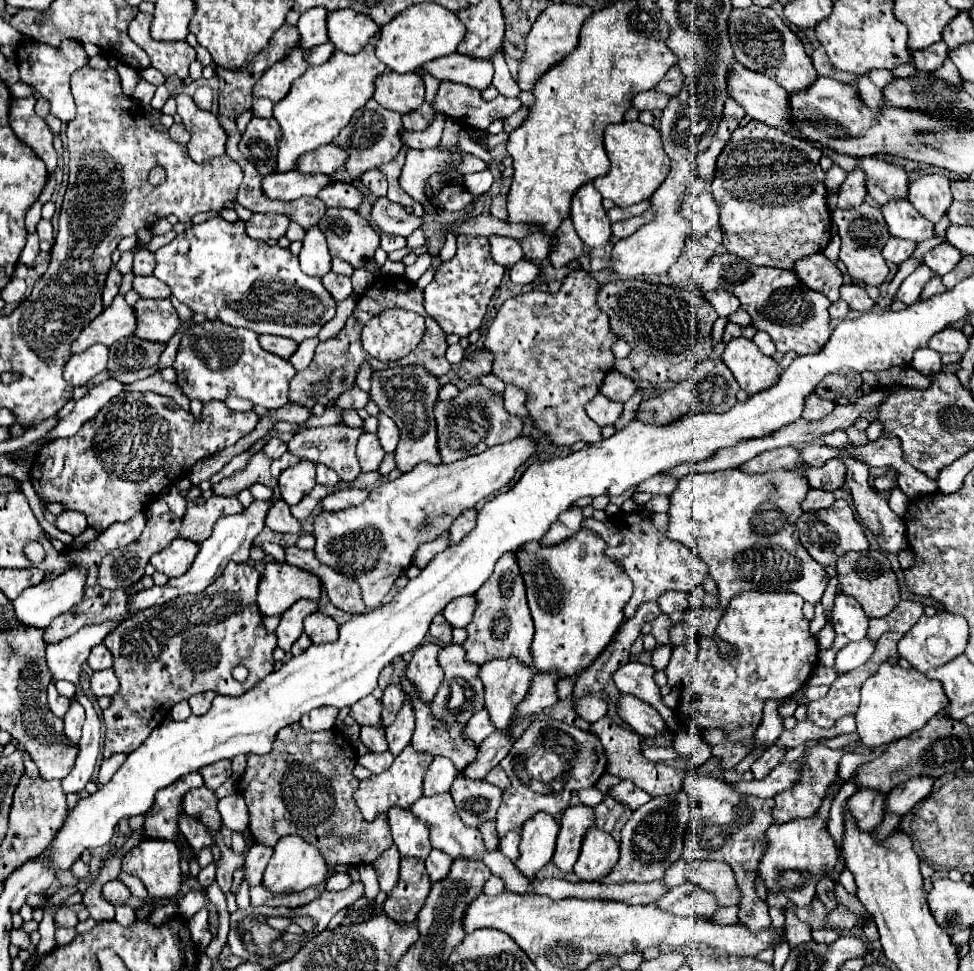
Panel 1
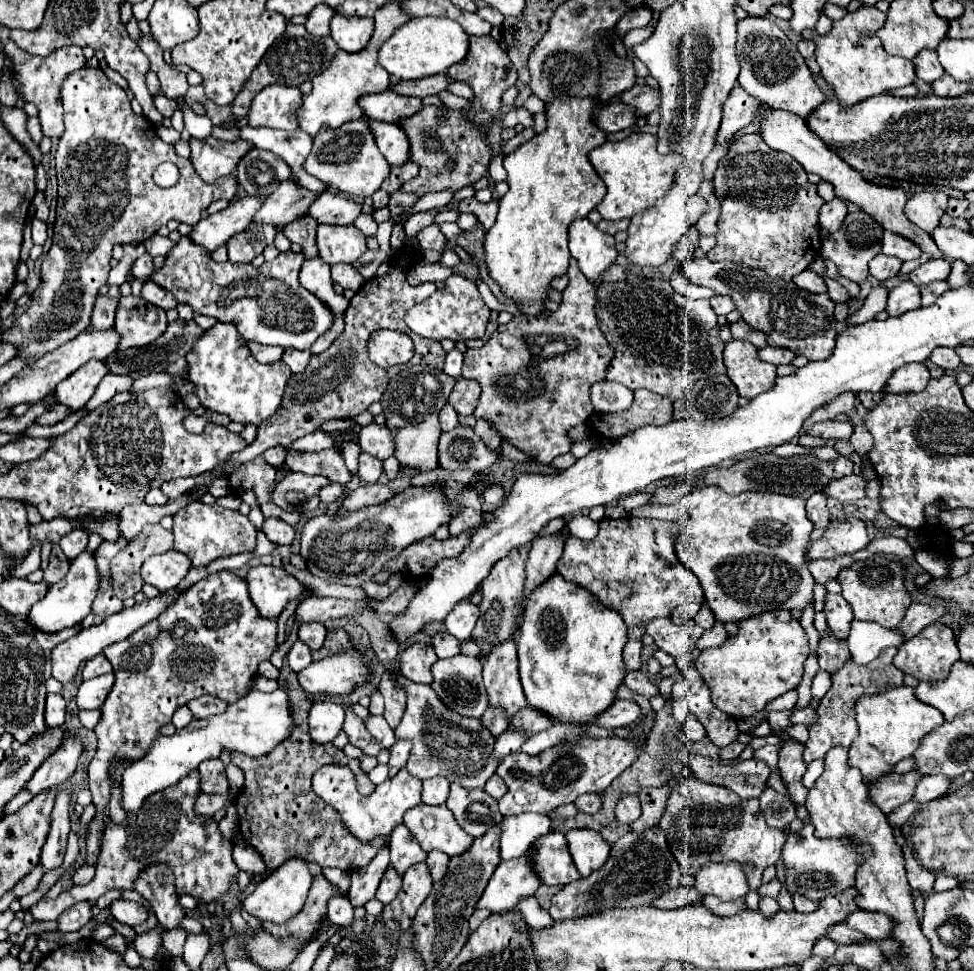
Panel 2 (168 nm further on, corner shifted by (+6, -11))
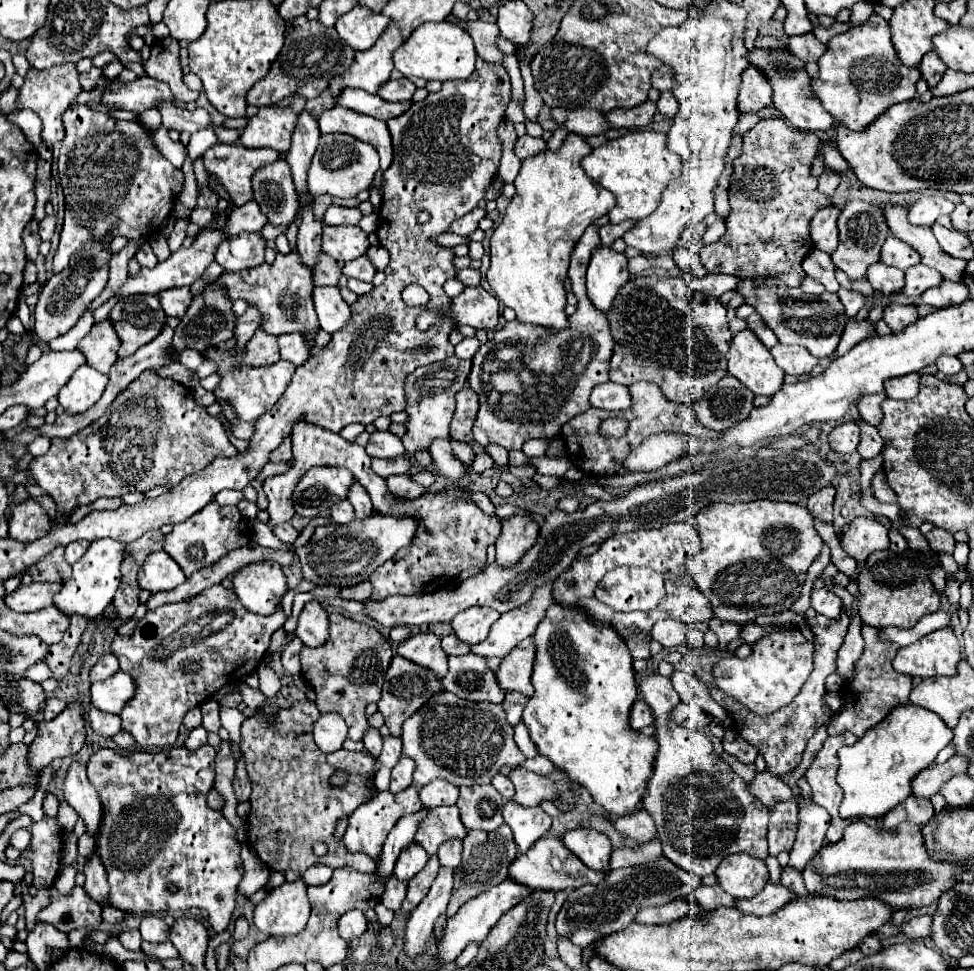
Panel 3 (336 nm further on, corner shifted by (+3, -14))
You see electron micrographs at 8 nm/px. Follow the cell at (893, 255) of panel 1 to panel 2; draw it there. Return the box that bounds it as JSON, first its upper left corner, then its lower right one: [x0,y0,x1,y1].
[870,255,902,281]

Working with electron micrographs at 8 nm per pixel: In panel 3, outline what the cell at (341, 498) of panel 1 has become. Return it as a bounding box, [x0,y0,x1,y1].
[385,474,425,500]

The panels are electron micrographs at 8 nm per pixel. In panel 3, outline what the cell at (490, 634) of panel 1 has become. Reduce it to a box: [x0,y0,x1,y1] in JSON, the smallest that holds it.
[497,516,539,568]

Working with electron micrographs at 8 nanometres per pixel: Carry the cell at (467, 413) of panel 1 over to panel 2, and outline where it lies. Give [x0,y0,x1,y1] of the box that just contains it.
[438,425,496,473]

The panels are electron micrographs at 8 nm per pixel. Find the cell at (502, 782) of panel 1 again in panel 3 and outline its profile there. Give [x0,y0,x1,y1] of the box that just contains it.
[491,774,515,800]

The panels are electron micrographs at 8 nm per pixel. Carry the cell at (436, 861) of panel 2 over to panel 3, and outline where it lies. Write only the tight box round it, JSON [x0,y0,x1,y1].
[437,840,461,868]

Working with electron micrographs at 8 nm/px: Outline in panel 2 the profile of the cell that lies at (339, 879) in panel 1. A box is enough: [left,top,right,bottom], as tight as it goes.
[328,895,354,927]

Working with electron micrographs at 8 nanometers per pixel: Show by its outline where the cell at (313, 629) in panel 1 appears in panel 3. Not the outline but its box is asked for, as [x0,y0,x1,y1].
[295,600,329,648]

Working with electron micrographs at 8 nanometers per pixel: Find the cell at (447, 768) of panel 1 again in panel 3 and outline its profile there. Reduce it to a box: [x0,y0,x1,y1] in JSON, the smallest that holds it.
[419,778,459,808]

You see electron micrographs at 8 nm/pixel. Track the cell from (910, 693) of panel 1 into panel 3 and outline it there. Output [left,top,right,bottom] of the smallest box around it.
[837,704,953,818]

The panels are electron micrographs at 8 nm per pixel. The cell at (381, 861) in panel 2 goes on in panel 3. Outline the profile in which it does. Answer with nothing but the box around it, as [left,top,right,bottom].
[377,808,427,884]

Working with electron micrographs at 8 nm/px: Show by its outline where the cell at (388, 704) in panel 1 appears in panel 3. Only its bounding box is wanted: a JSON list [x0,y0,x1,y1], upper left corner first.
[377,656,441,736]

